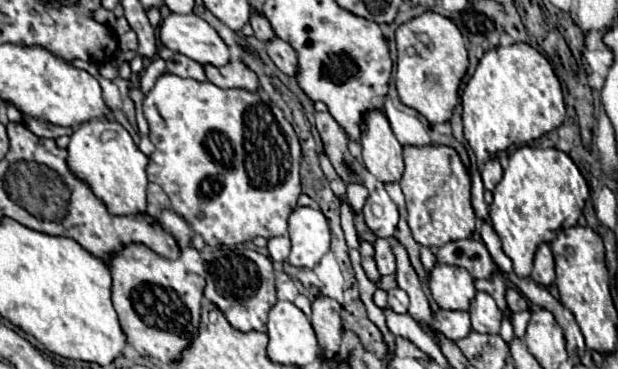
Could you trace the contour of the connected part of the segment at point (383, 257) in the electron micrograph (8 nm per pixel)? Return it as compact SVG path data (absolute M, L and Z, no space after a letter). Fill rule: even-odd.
M377 239L373 243L375 247L375 261L377 261L377 269L381 275L393 275L397 265L395 265L395 255L391 249L391 243L387 239Z

